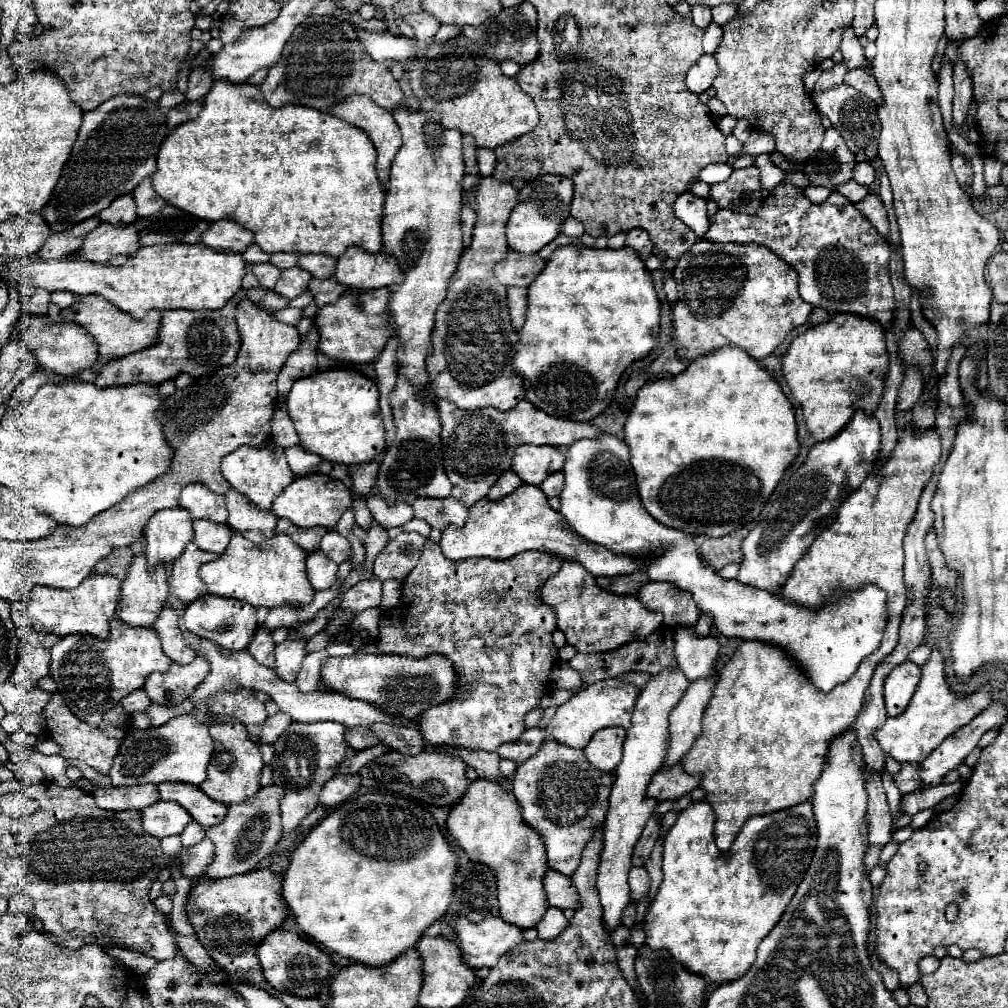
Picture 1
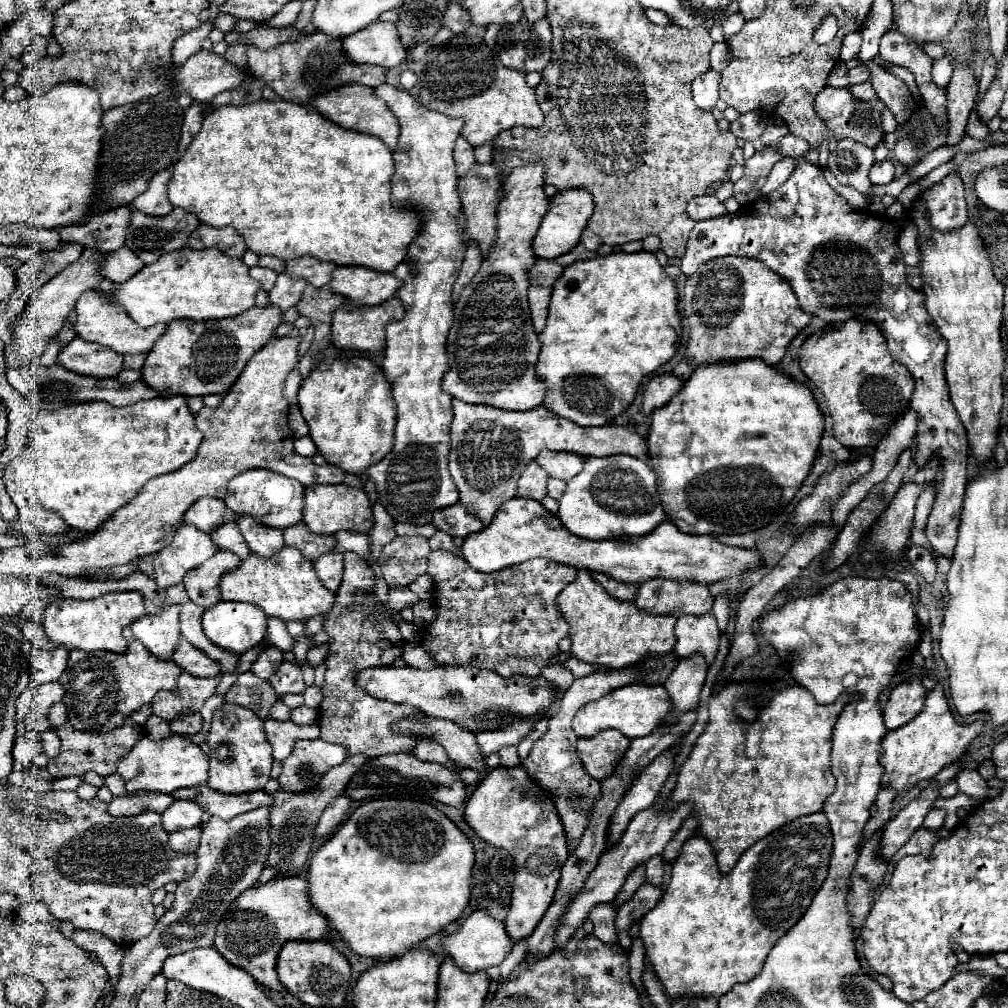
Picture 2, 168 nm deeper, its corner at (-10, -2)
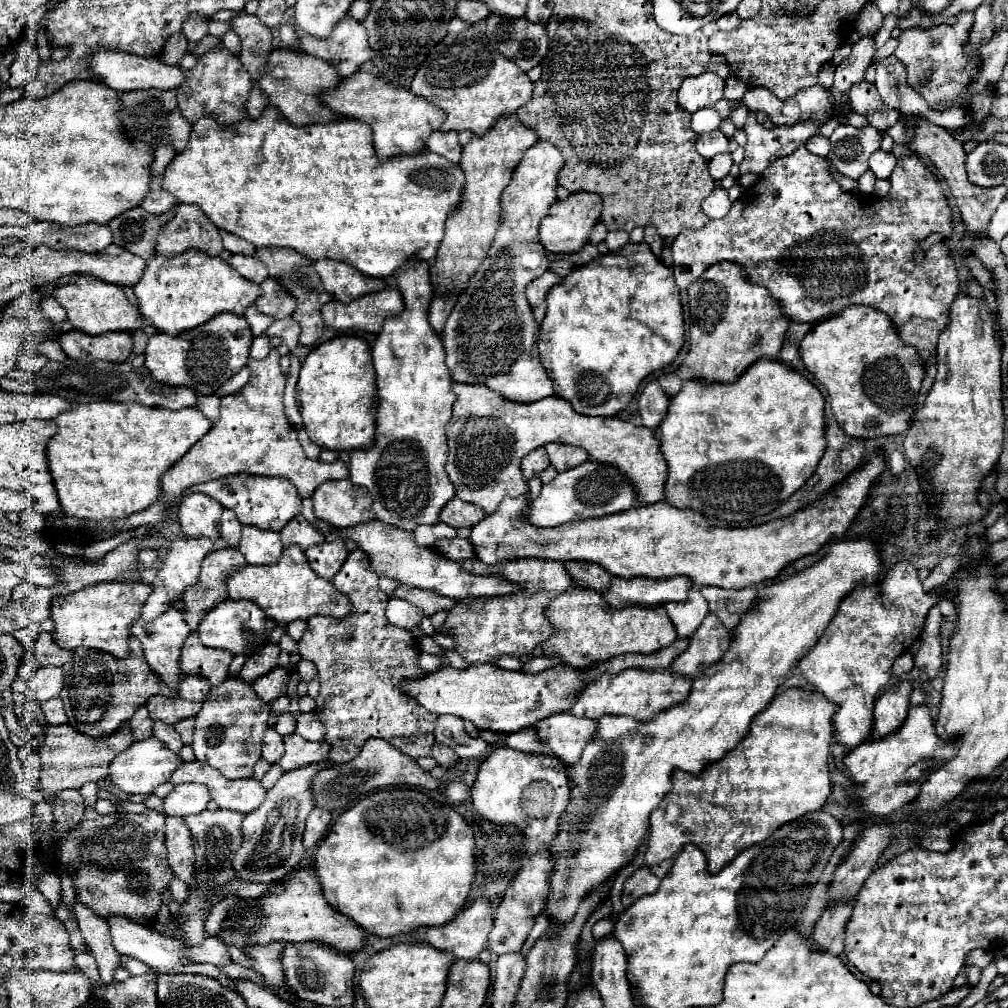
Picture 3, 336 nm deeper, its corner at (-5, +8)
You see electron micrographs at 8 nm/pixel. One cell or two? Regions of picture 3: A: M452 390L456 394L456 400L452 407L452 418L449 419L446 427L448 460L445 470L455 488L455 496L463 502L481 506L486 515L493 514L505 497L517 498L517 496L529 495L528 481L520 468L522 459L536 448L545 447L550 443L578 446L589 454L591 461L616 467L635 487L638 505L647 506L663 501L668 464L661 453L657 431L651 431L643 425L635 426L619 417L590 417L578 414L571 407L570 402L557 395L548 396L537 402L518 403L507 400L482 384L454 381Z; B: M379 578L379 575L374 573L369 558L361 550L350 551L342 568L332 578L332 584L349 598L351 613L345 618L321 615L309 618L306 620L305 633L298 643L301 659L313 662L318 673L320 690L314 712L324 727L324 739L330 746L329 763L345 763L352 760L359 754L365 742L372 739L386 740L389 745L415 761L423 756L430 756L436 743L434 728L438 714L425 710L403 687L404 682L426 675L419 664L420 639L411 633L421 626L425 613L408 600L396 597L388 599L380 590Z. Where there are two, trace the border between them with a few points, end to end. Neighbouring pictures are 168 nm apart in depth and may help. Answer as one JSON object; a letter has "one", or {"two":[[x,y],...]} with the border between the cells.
{"A":"one","B":{"two":[[389,599],[385,609],[386,617],[398,627],[403,627],[410,631]]}}

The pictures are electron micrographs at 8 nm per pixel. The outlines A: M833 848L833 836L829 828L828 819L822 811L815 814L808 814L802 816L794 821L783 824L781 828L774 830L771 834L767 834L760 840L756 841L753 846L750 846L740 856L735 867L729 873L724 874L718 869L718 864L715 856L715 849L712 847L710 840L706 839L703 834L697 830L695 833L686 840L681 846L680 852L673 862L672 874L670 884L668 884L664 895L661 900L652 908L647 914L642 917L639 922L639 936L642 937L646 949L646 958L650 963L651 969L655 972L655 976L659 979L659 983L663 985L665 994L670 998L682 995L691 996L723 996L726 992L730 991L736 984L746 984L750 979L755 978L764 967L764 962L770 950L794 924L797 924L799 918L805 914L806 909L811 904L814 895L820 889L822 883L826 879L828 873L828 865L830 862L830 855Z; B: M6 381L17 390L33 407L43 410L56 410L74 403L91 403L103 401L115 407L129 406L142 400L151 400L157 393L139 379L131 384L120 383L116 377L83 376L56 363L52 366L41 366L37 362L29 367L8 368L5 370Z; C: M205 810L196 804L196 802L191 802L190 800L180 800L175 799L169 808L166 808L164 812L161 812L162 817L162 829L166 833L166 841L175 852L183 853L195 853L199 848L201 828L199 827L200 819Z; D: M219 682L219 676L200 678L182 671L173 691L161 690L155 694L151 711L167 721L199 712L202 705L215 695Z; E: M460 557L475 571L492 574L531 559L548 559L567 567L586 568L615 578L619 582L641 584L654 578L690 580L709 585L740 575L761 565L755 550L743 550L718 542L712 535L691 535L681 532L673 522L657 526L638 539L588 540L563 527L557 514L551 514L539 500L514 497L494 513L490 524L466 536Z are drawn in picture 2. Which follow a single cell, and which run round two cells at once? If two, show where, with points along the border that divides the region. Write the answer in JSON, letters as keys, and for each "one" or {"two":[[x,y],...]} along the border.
{"A":"one","B":"one","C":{"two":[[198,826],[178,829],[167,836]]},"D":"one","E":"one"}

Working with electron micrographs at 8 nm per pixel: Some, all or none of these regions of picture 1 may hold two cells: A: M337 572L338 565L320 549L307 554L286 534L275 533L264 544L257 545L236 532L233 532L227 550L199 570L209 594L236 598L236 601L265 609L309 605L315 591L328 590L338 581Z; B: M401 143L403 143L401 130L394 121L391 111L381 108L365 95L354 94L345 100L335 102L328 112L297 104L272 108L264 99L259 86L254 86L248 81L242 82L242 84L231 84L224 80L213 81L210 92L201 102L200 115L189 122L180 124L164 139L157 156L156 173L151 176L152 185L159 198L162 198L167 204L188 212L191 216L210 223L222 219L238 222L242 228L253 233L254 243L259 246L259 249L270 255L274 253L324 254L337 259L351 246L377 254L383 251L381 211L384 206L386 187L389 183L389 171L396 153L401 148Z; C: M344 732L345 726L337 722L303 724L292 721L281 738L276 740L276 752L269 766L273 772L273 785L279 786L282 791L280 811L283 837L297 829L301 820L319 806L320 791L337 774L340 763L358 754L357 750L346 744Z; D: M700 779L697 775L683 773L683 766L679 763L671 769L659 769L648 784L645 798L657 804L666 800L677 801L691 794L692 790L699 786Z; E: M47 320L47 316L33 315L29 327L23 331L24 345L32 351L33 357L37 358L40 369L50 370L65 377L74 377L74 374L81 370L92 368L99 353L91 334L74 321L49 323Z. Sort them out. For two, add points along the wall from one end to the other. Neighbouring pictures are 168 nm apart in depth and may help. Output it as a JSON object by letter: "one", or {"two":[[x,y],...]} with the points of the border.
{"A":{"two":[[308,554],[305,559],[306,575],[314,591]]},"B":{"two":[[329,111],[361,129],[369,138],[376,152],[374,167],[377,177],[385,188]]},"C":"one","D":"one","E":"one"}

